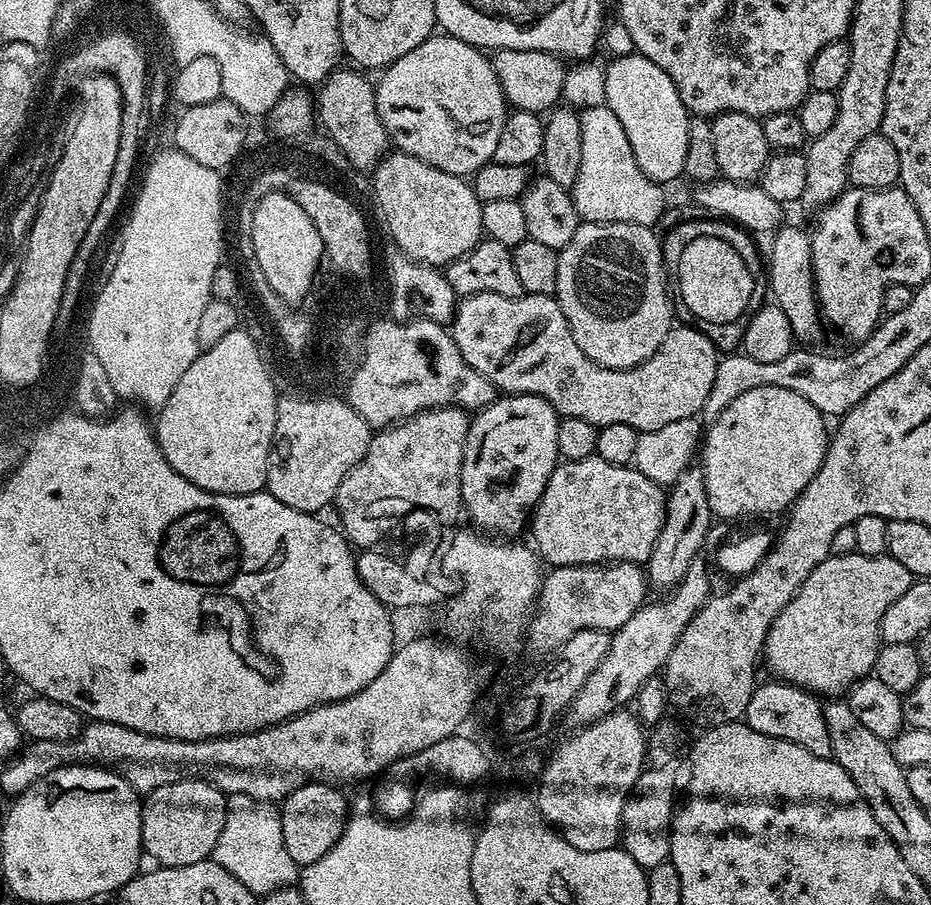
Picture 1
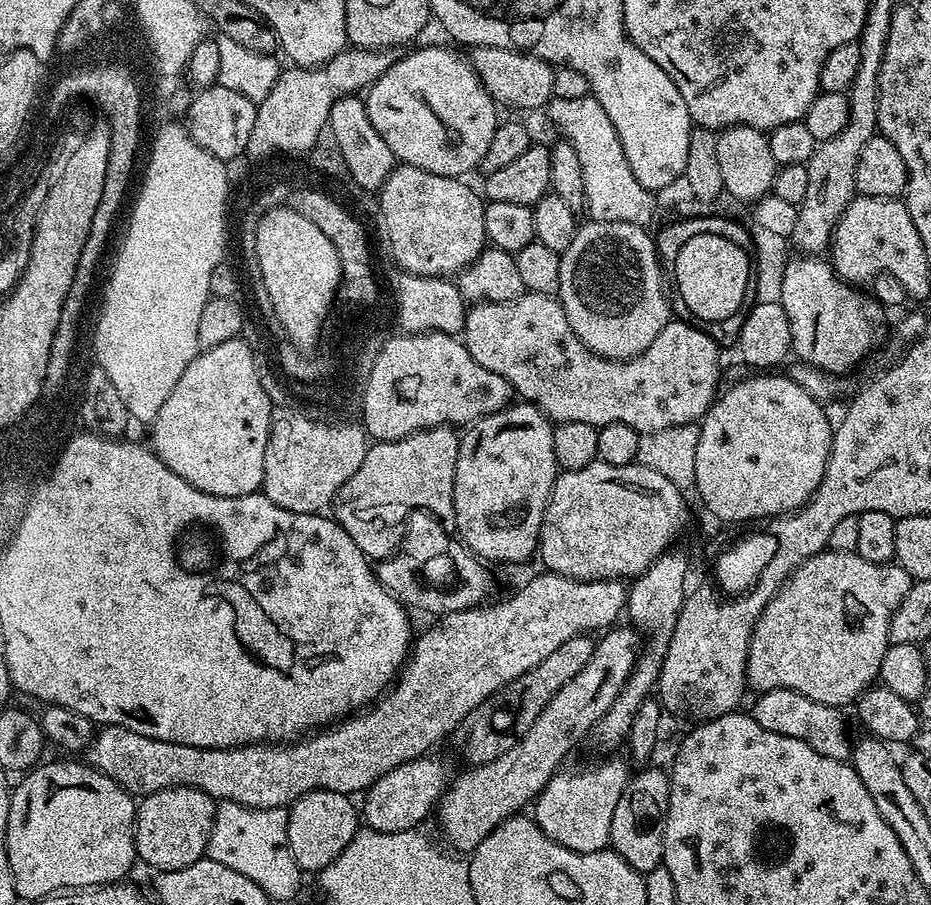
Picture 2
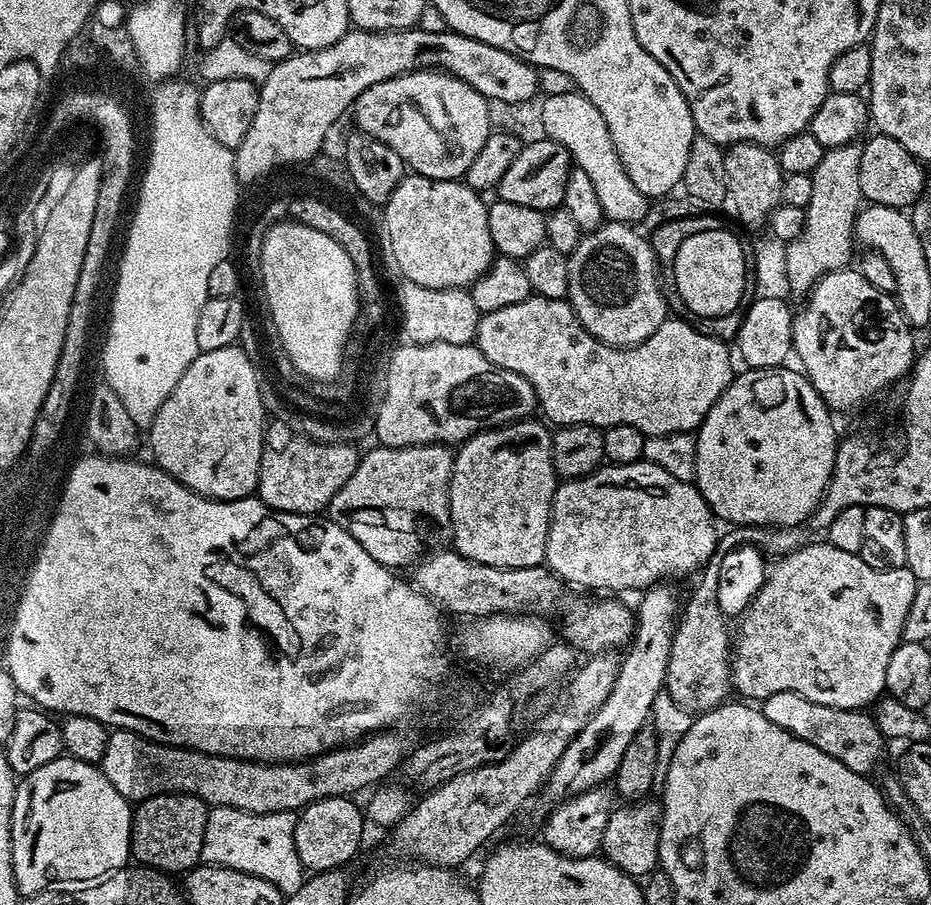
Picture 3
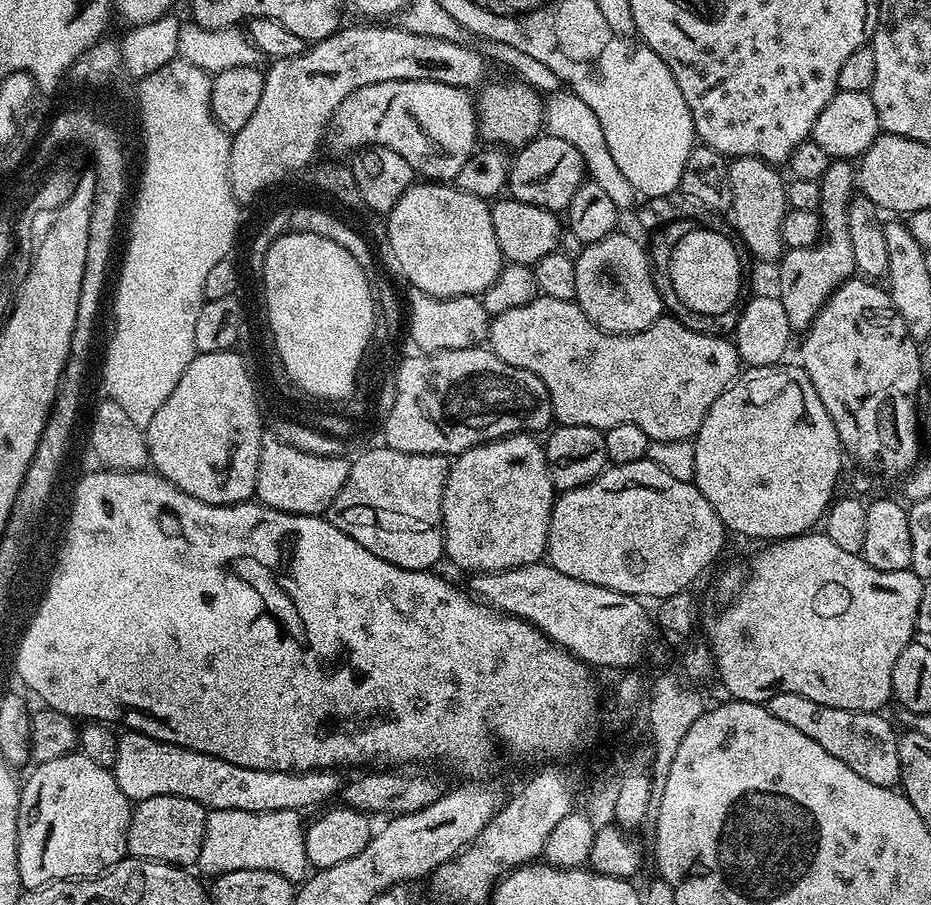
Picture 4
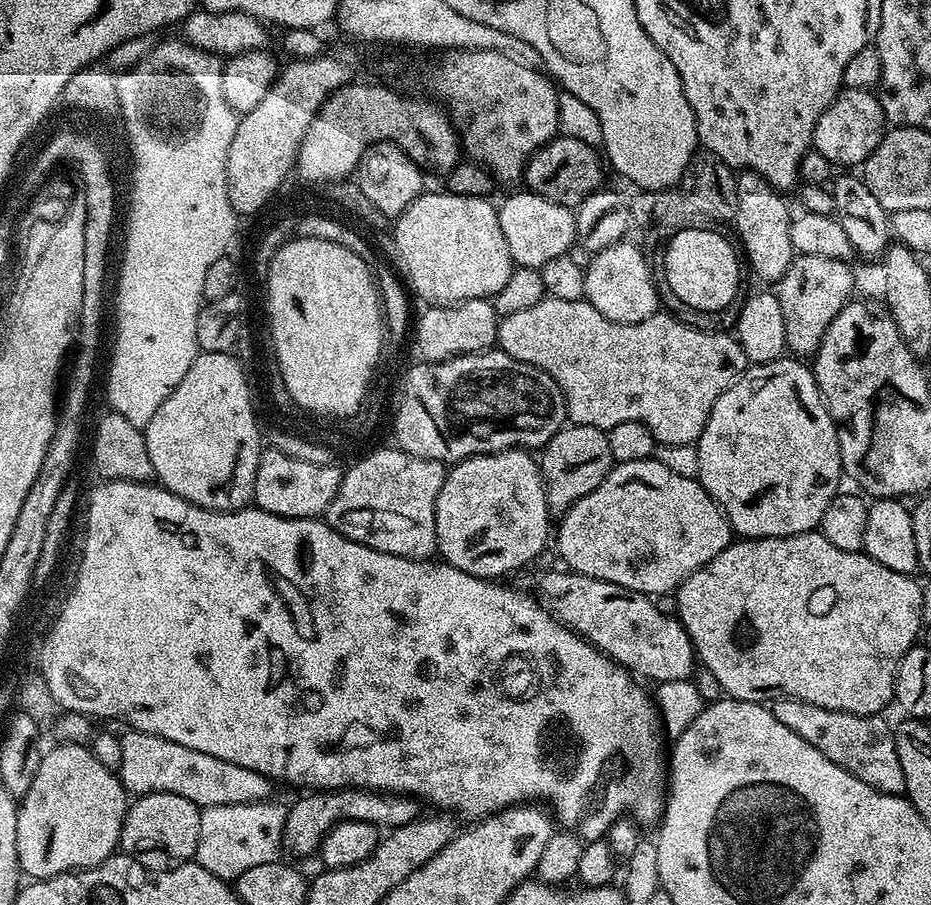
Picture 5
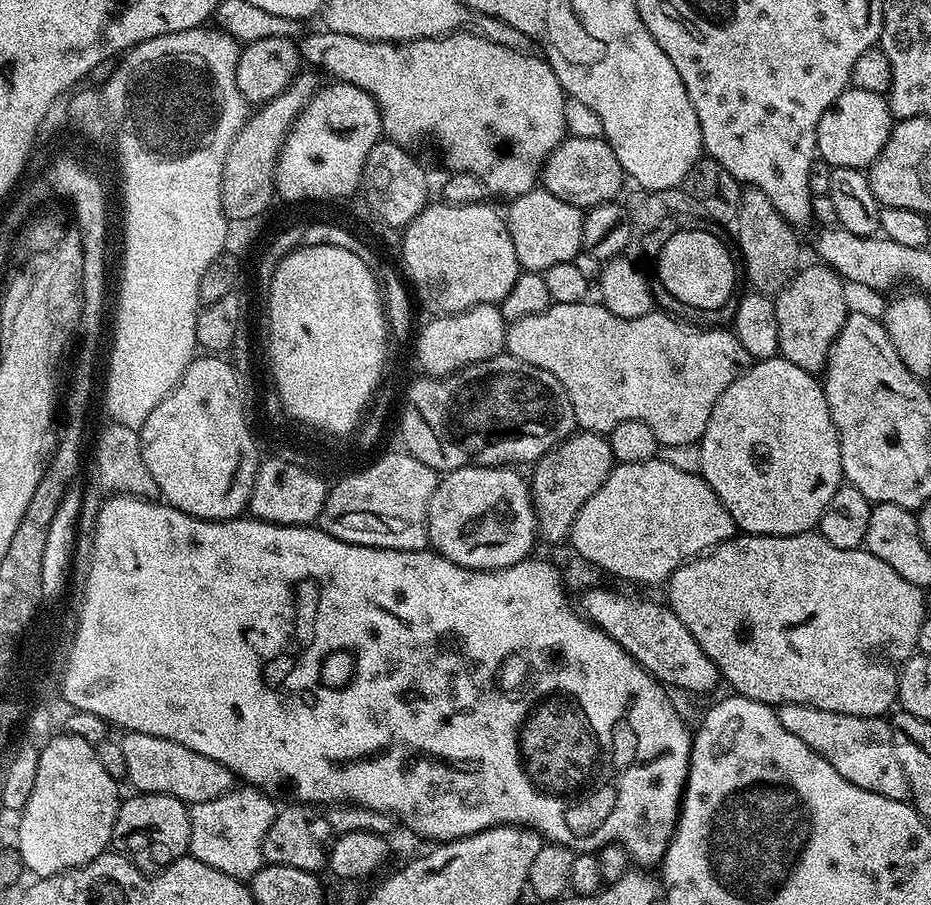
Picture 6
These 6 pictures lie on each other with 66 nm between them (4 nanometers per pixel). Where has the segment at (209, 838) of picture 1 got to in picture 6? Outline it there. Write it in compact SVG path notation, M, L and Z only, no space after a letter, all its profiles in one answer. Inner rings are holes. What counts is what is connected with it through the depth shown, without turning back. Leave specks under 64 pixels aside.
M142 792L132 794L132 797L121 799L120 809L114 818L114 830L112 831L111 847L119 855L127 856L133 864L145 866L149 864L152 870L167 868L168 865L189 855L190 846L190 808L183 804L178 798L166 794L154 794L153 792Z

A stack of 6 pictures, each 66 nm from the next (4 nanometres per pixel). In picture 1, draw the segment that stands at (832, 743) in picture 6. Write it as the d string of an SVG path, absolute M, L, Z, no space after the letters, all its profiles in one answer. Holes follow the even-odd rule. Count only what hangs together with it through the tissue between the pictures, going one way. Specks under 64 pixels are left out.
M787 682L761 683L752 692L750 702L746 706L742 720L749 724L758 734L766 734L770 738L782 738L786 742L794 742L810 754L818 758L829 758L832 751L830 738L826 730L826 720L821 703L817 697L805 689Z

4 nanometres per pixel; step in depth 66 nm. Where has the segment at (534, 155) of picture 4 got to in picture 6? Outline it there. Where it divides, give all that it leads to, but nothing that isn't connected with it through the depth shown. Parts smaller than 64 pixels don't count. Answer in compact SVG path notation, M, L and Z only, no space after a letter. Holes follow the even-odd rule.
M568 136L546 158L544 167L540 169L539 183L547 192L554 194L554 198L562 198L562 202L570 202L570 206L587 210L615 201L620 187L626 184L626 177L618 162L618 154L614 154L607 140L599 136Z

